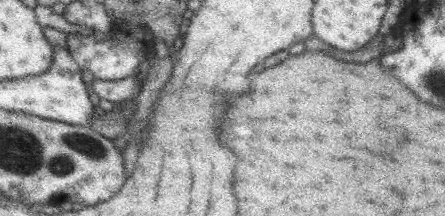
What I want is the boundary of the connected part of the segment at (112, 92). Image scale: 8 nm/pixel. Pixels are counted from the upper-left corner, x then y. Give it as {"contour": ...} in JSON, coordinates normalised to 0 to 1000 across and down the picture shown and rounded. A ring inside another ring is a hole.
{"contour":[[[297,352],[294,361],[276,361],[270,375],[213,361],[200,417],[218,435],[225,458],[258,481],[294,463],[308,468],[308,444],[312,444],[319,407],[321,394],[312,403],[306,356]]]}

